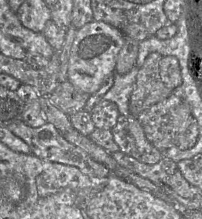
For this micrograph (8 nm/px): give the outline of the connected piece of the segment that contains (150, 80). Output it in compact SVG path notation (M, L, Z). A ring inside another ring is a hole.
M153 52L148 55L144 64L139 68L135 88L130 96L129 110L137 117L142 111L165 100L172 93L161 80L160 60L162 55Z

